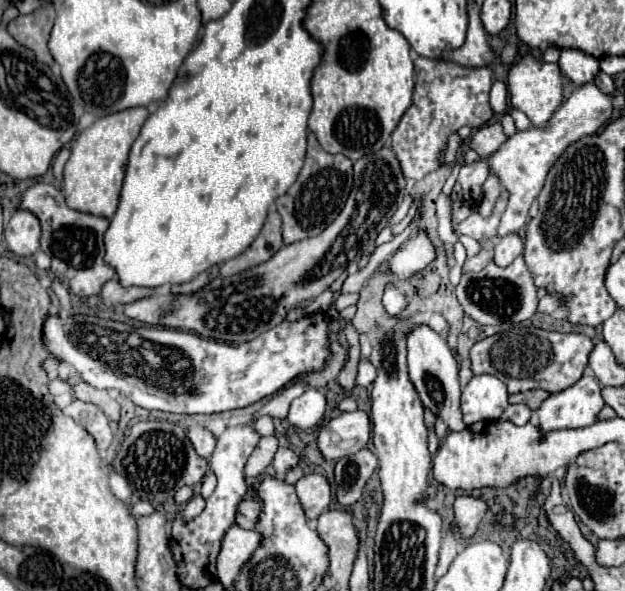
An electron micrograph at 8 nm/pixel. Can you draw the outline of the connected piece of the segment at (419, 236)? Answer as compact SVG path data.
M418 229L418 233L412 235L408 241L404 241L398 247L398 251L386 261L386 267L398 279L408 279L426 269L434 259L436 259L436 247L430 235L426 233L426 229Z

